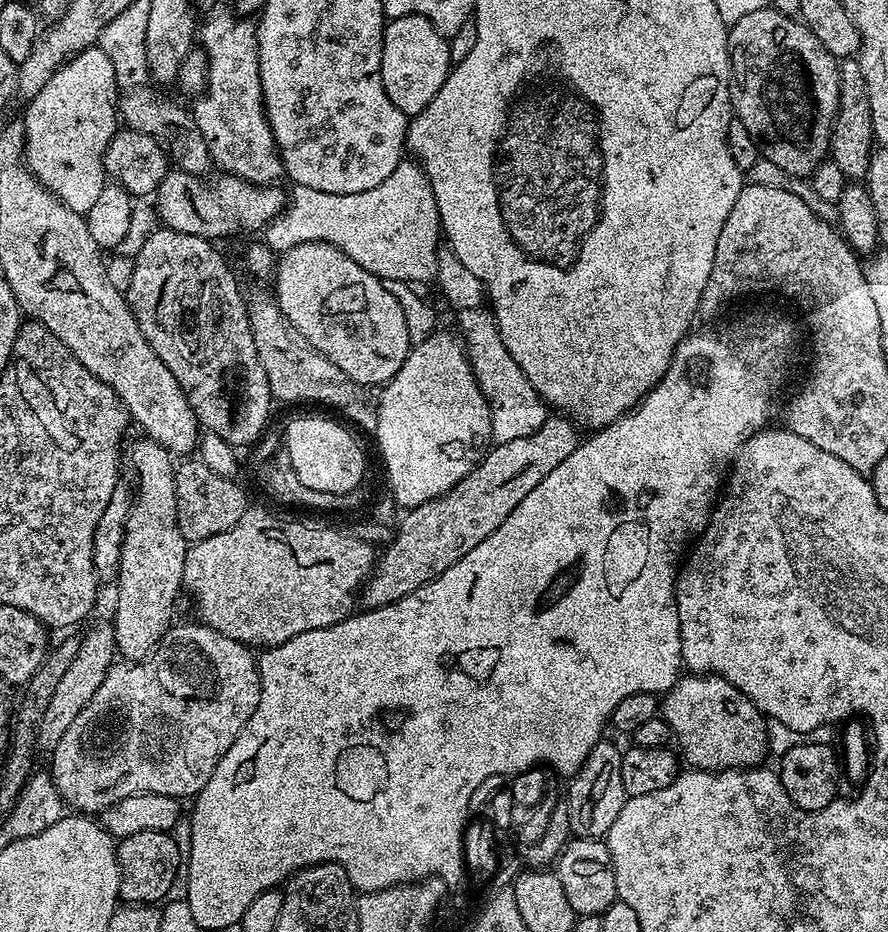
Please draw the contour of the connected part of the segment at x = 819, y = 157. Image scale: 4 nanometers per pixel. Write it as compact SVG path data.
M765 6L758 10L746 14L743 18L738 18L738 22L734 22L728 29L728 99L732 101L732 111L735 119L742 122L742 126L746 126L746 130L750 130L750 138L754 138L756 149L759 150L761 157L766 161L769 160L774 167L780 172L785 172L785 177L811 177L812 172L819 164L829 155L828 139L832 133L832 123L836 117L838 110L838 102L840 101L840 91L838 90L838 70L840 69L837 57L830 54L830 50L826 50L826 46L822 46L822 42L818 42L818 38L814 38L814 34L799 19L787 16L771 6Z

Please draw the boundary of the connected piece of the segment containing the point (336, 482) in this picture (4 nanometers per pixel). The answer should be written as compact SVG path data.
M300 416L292 420L285 430L286 449L298 474L298 480L313 490L332 494L354 491L364 480L364 452L360 444L336 420L324 416Z

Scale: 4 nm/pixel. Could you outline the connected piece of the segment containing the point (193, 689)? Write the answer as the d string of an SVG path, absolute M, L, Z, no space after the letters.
M179 624L169 628L147 660L113 663L102 686L94 690L94 698L66 726L62 742L50 753L50 771L69 809L80 814L102 814L122 798L147 792L194 798L210 782L222 754L230 750L234 738L254 714L260 697L260 666L253 649L207 624Z

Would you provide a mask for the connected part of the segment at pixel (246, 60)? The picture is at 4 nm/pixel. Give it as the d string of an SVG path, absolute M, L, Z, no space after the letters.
M217 11L208 21L203 21L198 32L198 40L208 56L208 81L203 92L195 97L196 105L191 105L192 120L198 126L206 142L212 163L229 176L237 176L250 184L275 185L276 179L284 176L284 164L276 149L276 139L270 130L270 122L264 113L262 82L258 70L258 42L256 26L251 19L237 18L235 15Z

